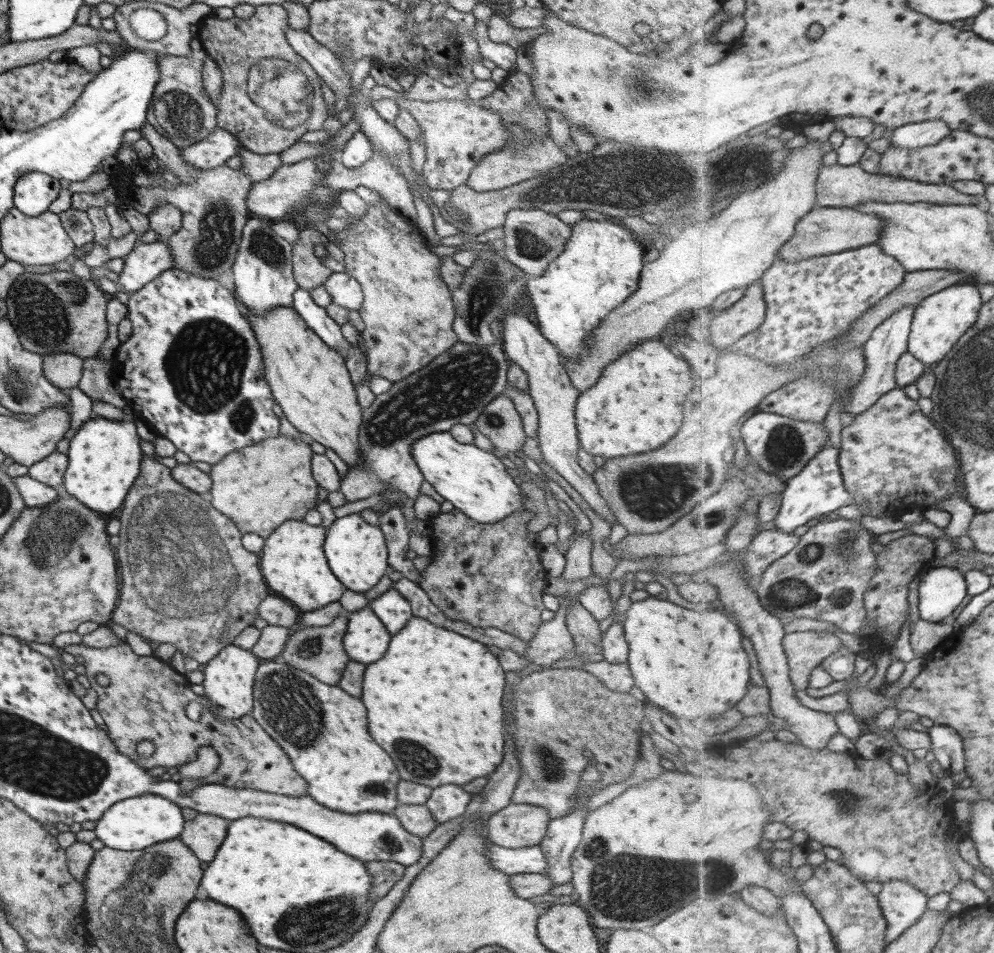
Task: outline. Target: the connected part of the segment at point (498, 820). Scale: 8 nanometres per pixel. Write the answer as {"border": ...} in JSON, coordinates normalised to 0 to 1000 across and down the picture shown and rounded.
{"border":[[[513,843],[491,857],[488,879],[511,891],[533,889],[544,884],[552,863],[544,847]]]}

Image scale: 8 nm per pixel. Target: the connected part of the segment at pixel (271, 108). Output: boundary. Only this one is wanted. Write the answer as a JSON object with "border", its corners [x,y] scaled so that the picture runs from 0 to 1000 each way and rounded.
{"border":[[[263,5],[256,7],[256,14],[247,20],[236,17],[220,20],[210,15],[200,20],[196,29],[204,52],[218,66],[223,78],[217,105],[217,133],[230,137],[244,156],[257,162],[281,162],[301,148],[307,139],[322,136],[329,125],[330,110],[325,106],[321,91],[324,84],[288,43],[289,20],[283,5]]]}

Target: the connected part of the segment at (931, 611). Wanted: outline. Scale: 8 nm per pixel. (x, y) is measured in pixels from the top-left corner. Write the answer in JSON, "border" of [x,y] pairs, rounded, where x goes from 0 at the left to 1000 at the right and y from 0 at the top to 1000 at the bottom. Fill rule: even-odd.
{"border":[[[937,595],[924,616],[926,648],[945,653],[957,646],[975,623],[971,600],[959,595]]]}

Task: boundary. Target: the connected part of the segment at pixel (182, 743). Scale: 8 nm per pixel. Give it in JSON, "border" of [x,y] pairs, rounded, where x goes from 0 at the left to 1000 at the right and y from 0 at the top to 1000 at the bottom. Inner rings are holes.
{"border":[[[127,674],[120,675],[103,681],[84,678],[81,675],[65,677],[62,684],[72,686],[81,696],[87,705],[90,720],[96,725],[95,746],[99,747],[108,763],[109,773],[116,782],[120,791],[131,795],[138,804],[144,807],[156,804],[177,805],[185,800],[190,800],[197,794],[197,785],[201,783],[211,783],[220,794],[220,804],[217,809],[204,816],[183,816],[180,818],[183,827],[192,827],[203,822],[218,822],[222,825],[232,825],[234,827],[254,827],[255,829],[265,829],[271,833],[287,834],[289,836],[303,836],[308,831],[308,818],[298,811],[288,789],[276,779],[261,762],[261,759],[252,748],[237,754],[216,754],[211,746],[211,737],[204,729],[196,729],[191,722],[191,717],[186,709],[178,706],[171,700],[169,695],[156,692],[153,687],[139,688],[132,683],[132,679]],[[97,707],[106,707],[110,712],[107,720],[101,720],[96,715]],[[199,736],[205,742],[206,751],[199,756],[191,756],[186,750],[186,741],[190,737]],[[140,776],[151,776],[157,783],[157,788],[152,795],[138,795],[136,793],[136,783]]]}

